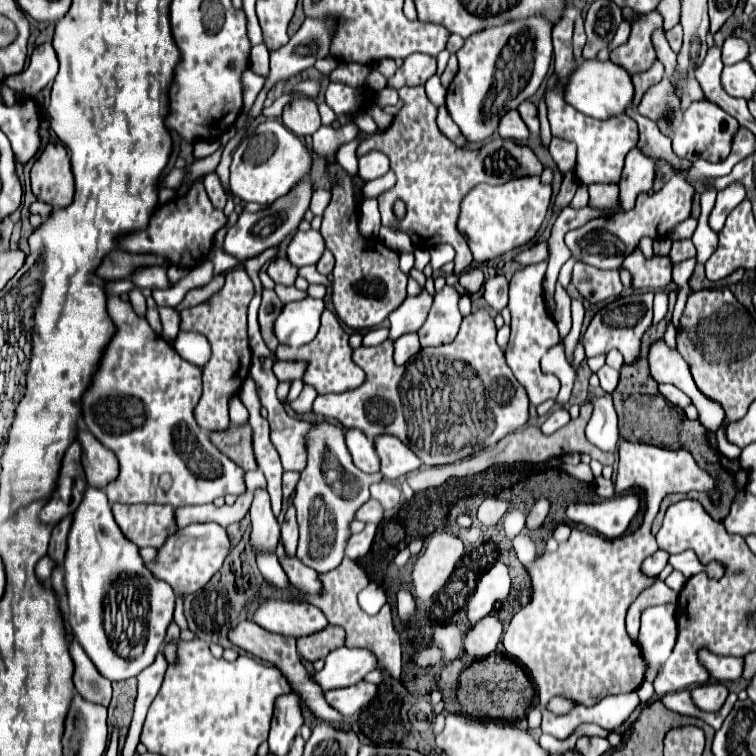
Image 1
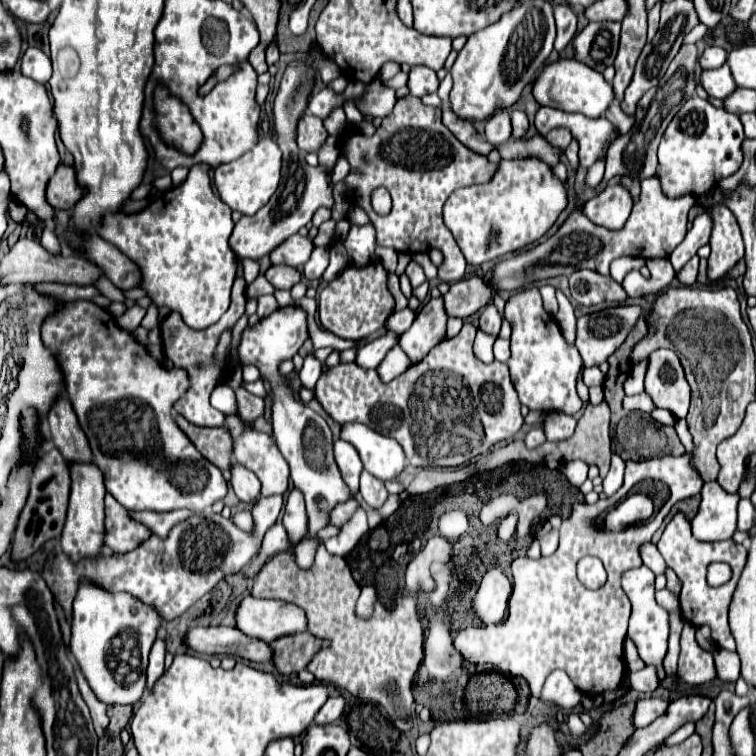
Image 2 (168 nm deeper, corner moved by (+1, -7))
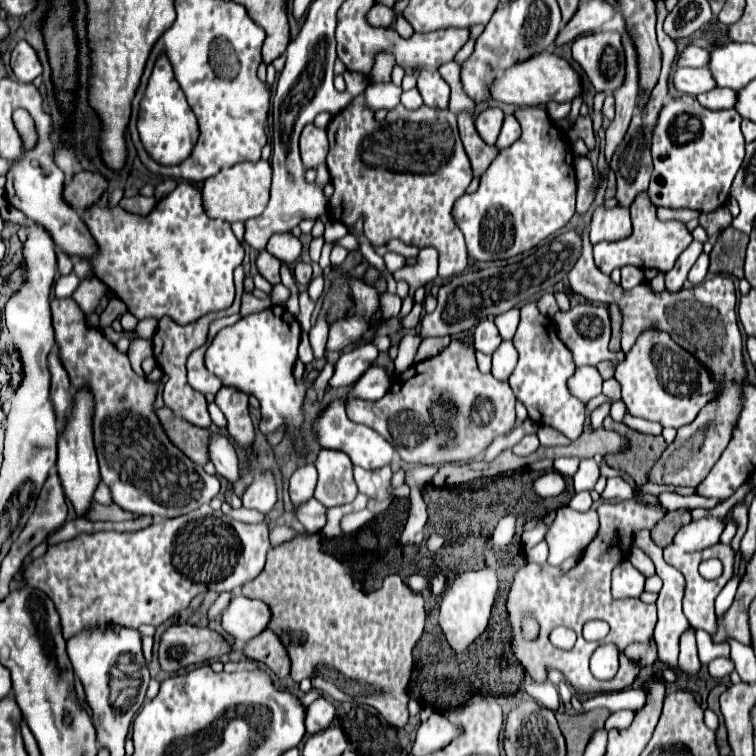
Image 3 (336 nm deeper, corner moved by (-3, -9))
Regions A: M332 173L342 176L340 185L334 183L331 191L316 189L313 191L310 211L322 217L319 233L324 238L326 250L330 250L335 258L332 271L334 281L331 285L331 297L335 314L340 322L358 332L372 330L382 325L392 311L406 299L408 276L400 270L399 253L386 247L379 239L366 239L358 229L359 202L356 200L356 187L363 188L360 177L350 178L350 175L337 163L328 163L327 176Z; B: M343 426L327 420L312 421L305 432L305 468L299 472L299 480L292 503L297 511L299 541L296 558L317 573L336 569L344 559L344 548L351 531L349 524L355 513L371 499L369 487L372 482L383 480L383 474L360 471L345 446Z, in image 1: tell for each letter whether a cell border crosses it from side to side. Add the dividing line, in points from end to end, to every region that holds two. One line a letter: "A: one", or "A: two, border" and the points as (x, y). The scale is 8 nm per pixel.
A: two, border (331, 191), (331, 197), (323, 210), (322, 216)
B: one

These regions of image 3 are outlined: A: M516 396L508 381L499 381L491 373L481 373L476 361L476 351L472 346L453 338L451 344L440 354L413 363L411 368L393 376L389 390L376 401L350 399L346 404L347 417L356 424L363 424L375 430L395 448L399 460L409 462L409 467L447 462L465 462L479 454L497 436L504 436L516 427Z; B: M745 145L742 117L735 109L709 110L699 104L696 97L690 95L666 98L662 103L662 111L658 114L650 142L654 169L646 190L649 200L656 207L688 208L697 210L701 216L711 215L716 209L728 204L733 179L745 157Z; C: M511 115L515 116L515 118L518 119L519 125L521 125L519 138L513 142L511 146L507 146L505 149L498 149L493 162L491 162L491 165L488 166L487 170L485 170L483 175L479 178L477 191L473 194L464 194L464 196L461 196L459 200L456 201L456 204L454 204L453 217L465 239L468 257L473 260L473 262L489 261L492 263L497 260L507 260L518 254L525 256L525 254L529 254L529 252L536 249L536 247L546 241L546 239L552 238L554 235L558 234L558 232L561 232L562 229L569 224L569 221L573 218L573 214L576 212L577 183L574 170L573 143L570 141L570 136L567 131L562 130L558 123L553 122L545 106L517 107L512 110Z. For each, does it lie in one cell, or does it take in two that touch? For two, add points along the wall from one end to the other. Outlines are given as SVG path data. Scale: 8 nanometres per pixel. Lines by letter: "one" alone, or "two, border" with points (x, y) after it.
A: one
B: one
C: one

